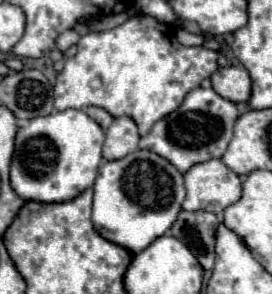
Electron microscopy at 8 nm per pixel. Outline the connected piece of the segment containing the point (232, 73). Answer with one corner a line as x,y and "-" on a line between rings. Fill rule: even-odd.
243,66
219,68
211,74
211,86
231,102
247,102
251,96
251,78

